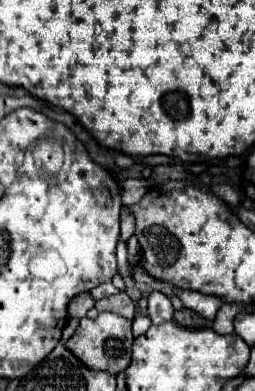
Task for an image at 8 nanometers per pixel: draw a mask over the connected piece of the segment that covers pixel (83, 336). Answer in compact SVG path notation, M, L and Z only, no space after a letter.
M99 312L95 320L83 318L79 322L79 328L75 334L69 338L67 348L91 370L105 370L111 374L119 374L131 364L131 344L133 344L133 334L131 334L131 324L133 320L123 318L113 312Z

